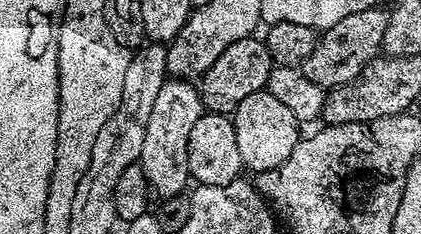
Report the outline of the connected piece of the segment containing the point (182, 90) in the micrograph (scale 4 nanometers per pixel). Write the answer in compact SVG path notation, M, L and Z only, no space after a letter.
M165 80L162 91L158 91L158 99L154 99L154 108L150 111L150 123L146 123L142 155L138 162L148 180L149 190L155 196L157 193L157 198L179 197L189 188L190 131L204 112L206 110L203 101L200 100L200 90L191 80Z

